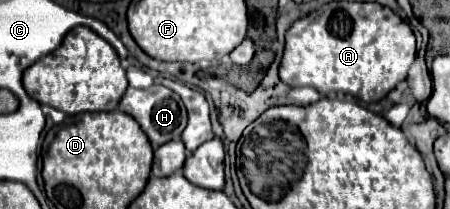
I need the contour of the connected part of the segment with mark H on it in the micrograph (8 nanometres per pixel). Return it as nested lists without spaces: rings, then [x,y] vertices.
[[[155,84],[147,90],[127,88],[119,108],[139,122],[143,132],[149,136],[153,148],[165,144],[165,142],[171,142],[171,140],[181,140],[181,134],[187,126],[187,110],[185,110],[185,104],[179,98],[179,94],[175,94],[171,88],[165,88],[159,84]]]

